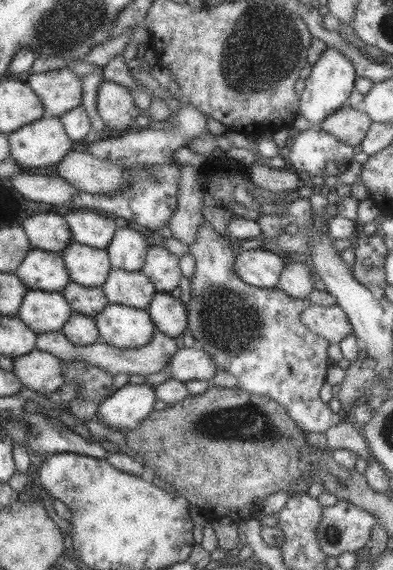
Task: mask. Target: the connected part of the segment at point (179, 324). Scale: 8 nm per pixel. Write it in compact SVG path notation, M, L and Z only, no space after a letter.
M156 291L146 311L154 327L163 334L176 338L186 328L186 307L170 293Z

